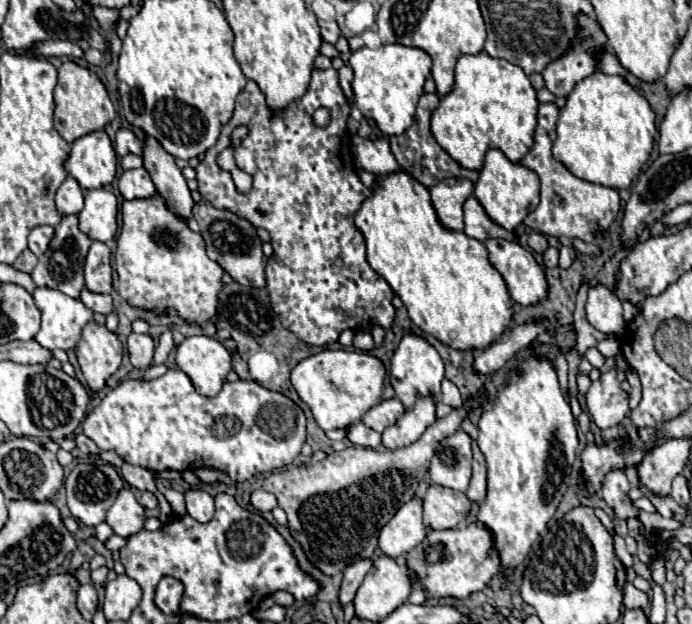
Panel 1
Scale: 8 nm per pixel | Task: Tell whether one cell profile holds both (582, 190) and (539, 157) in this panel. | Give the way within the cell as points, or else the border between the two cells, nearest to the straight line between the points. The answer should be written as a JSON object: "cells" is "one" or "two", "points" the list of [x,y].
{"cells":"one","points":[[561,170]]}

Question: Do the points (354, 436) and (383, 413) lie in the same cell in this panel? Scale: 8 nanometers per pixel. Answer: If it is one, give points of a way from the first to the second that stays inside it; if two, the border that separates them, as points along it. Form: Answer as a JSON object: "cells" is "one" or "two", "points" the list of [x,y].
{"cells":"two","points":[[361,422],[363,422],[367,427],[370,427],[371,429],[377,431],[377,433],[382,434]]}

